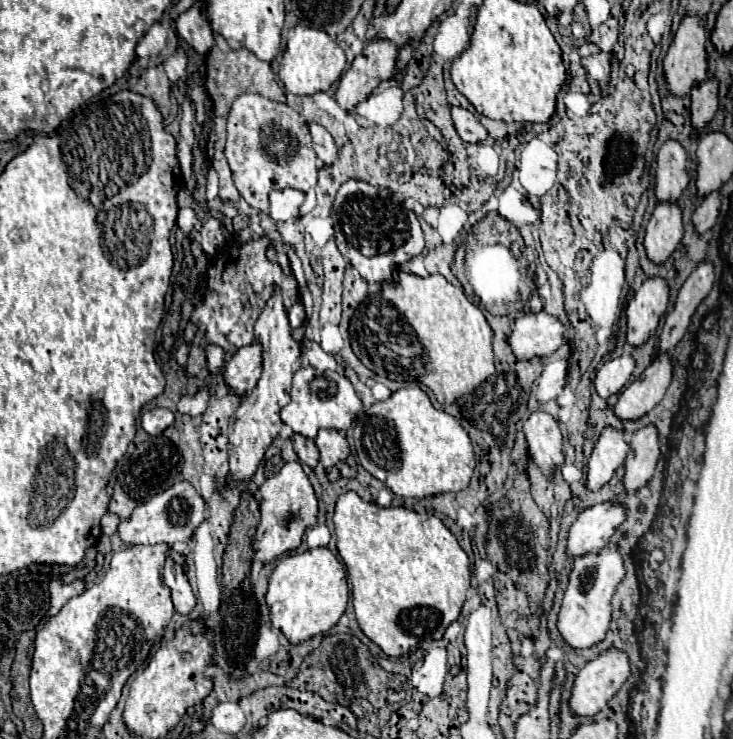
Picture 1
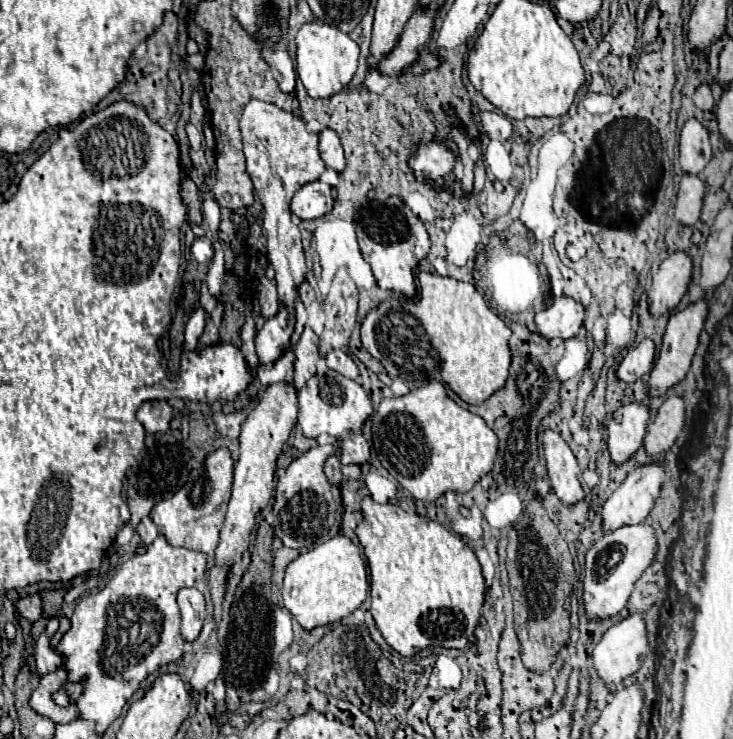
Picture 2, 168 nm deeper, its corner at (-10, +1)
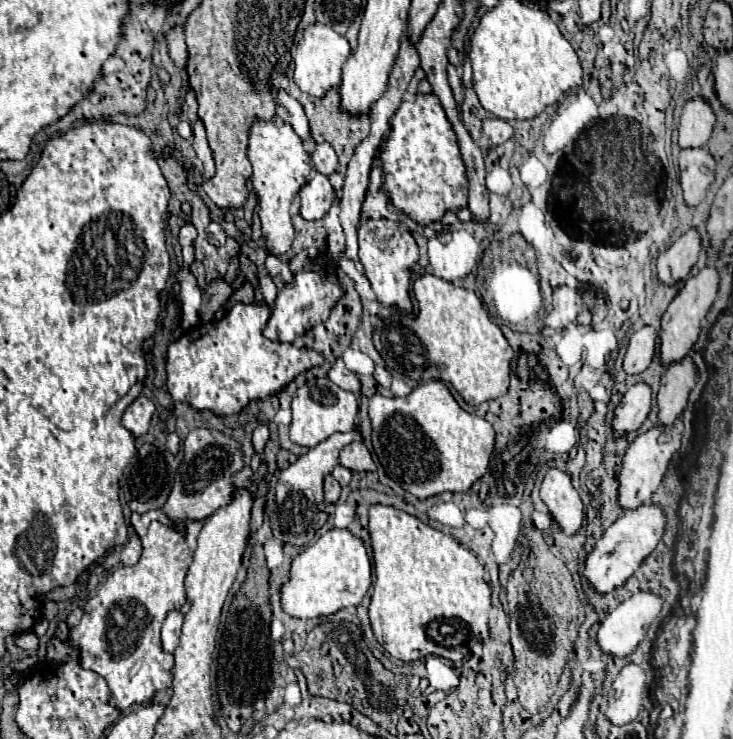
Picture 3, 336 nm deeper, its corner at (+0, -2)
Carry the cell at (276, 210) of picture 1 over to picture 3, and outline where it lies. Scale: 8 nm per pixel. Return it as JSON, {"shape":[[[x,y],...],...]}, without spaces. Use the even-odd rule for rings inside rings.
{"shape":[[[314,174],[310,182],[300,188],[300,216],[304,220],[324,218],[334,202],[334,188],[324,174]]]}

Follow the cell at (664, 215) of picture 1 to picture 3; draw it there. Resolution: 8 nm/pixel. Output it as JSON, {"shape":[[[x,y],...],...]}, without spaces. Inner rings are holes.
{"shape":[[[704,148],[680,150],[680,186],[686,206],[698,206],[714,180],[714,158]]]}

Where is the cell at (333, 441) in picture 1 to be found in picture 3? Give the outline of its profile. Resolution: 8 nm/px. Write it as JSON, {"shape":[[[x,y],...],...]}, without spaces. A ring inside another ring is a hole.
{"shape":[[[354,440],[354,444],[348,444],[346,448],[342,448],[340,452],[340,464],[354,470],[354,472],[370,472],[376,470],[372,456],[368,452],[368,448],[362,444],[362,440]]]}

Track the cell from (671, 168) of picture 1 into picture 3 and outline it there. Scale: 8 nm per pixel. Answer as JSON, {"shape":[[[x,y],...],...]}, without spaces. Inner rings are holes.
{"shape":[[[688,100],[682,108],[678,126],[678,146],[680,148],[704,148],[714,126],[714,112],[702,100]]]}

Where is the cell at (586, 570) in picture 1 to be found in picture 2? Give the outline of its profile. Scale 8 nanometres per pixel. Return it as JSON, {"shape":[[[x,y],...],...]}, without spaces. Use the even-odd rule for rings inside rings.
{"shape":[[[648,523],[638,525],[624,525],[606,533],[600,541],[596,541],[590,551],[586,553],[586,569],[584,569],[584,605],[590,617],[612,617],[618,615],[632,589],[634,583],[640,579],[644,569],[654,561],[658,551],[654,527]]]}

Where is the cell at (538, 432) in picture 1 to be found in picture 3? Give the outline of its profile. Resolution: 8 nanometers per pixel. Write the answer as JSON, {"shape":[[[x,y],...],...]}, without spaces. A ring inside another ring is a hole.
{"shape":[[[550,468],[542,480],[540,498],[566,534],[574,534],[582,526],[584,504],[566,472]]]}

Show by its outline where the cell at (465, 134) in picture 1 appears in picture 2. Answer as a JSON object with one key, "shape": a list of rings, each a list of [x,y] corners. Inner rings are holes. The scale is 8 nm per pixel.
{"shape":[[[480,113],[482,125],[484,125],[484,133],[490,139],[498,139],[498,141],[506,141],[512,137],[512,121],[508,117],[504,117],[502,113]]]}

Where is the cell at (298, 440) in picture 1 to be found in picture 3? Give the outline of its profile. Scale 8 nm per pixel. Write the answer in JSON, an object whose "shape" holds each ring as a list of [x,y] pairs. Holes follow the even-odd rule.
{"shape":[[[326,476],[324,480],[324,498],[332,504],[340,498],[340,484],[334,480],[334,476]]]}

